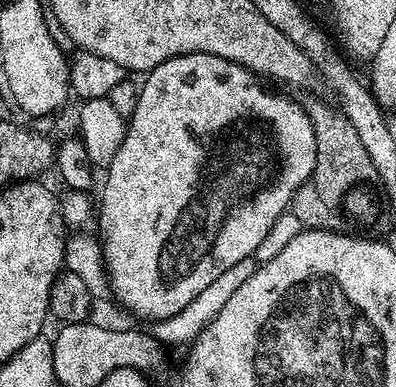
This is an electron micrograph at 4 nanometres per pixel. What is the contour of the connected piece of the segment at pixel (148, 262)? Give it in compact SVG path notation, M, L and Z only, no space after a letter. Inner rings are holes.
M183 54L177 58L158 64L158 68L148 71L139 87L137 106L134 108L126 133L122 140L122 148L118 148L118 156L106 167L108 179L104 182L104 199L98 202L98 222L100 232L98 238L103 247L104 268L107 270L108 283L114 298L128 310L141 314L144 318L161 320L174 316L182 309L191 307L201 297L204 289L218 276L231 268L240 260L253 256L256 249L268 238L268 233L276 226L280 213L289 209L298 189L297 184L311 179L313 163L304 158L296 158L296 146L292 143L292 126L284 118L276 118L272 122L272 130L268 131L268 114L276 114L284 110L288 102L284 98L275 98L268 90L263 90L261 79L244 66L213 54Z

